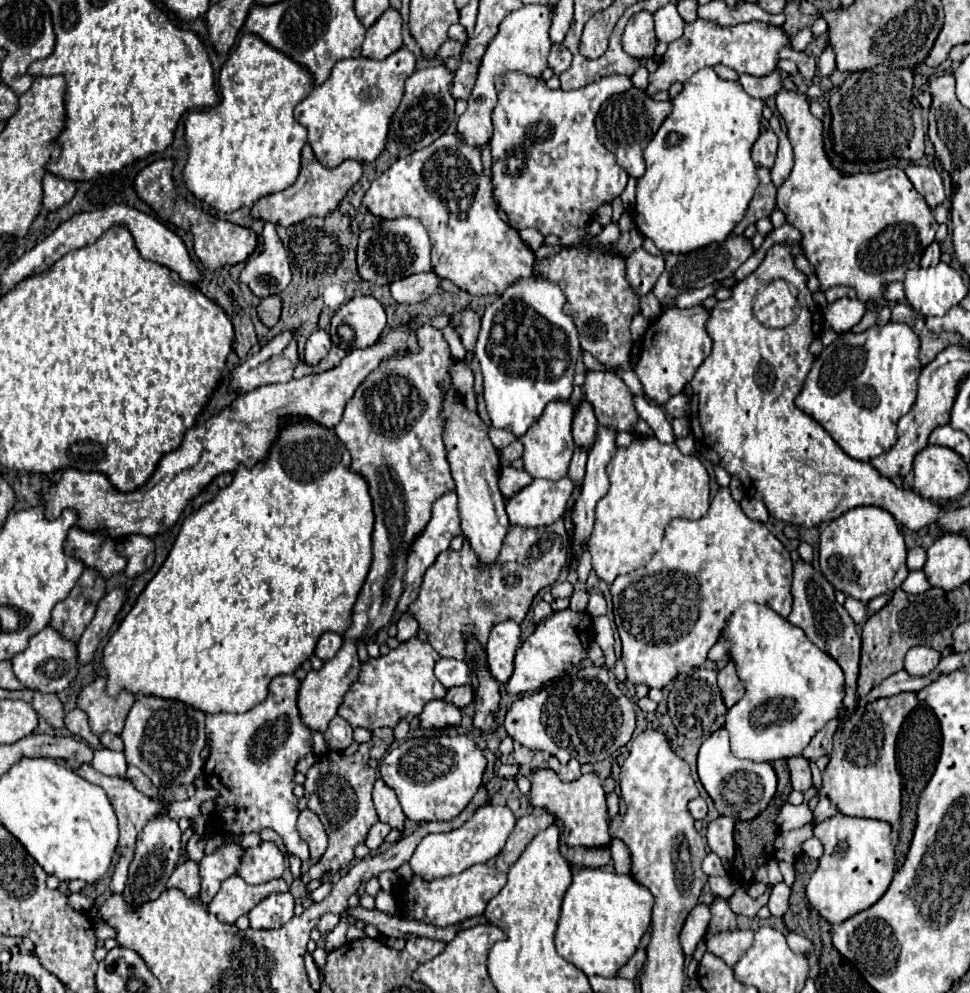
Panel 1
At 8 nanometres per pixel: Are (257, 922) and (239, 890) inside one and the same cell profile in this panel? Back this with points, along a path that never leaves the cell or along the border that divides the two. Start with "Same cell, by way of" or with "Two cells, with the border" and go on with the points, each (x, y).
Two cells, with the border (247, 915), (266, 896), (290, 890)

